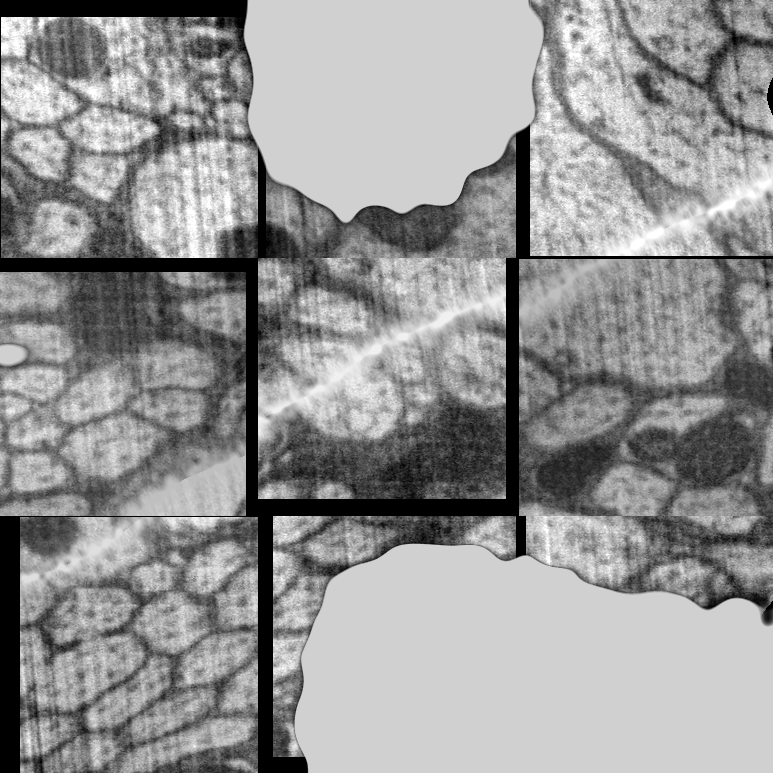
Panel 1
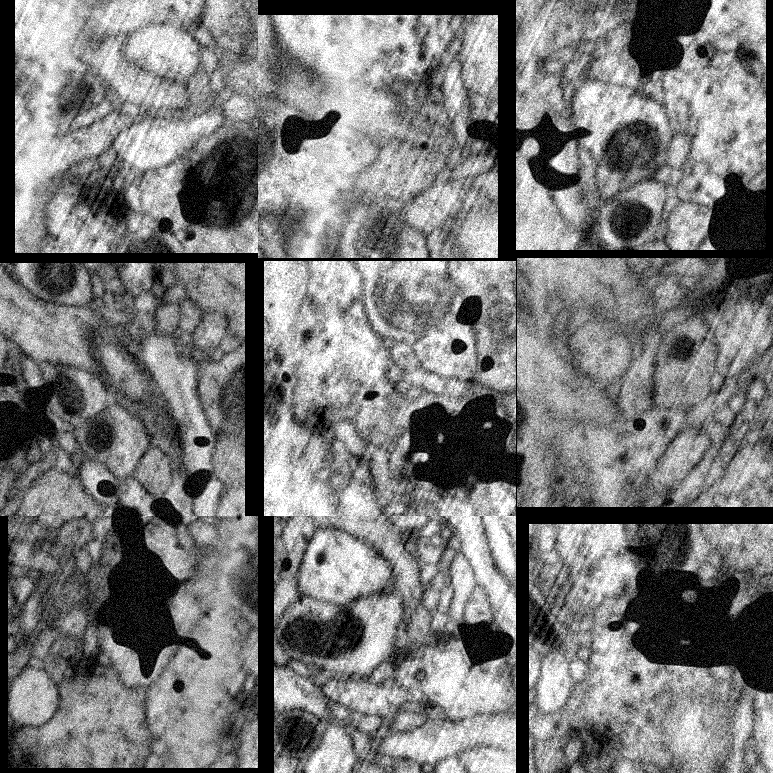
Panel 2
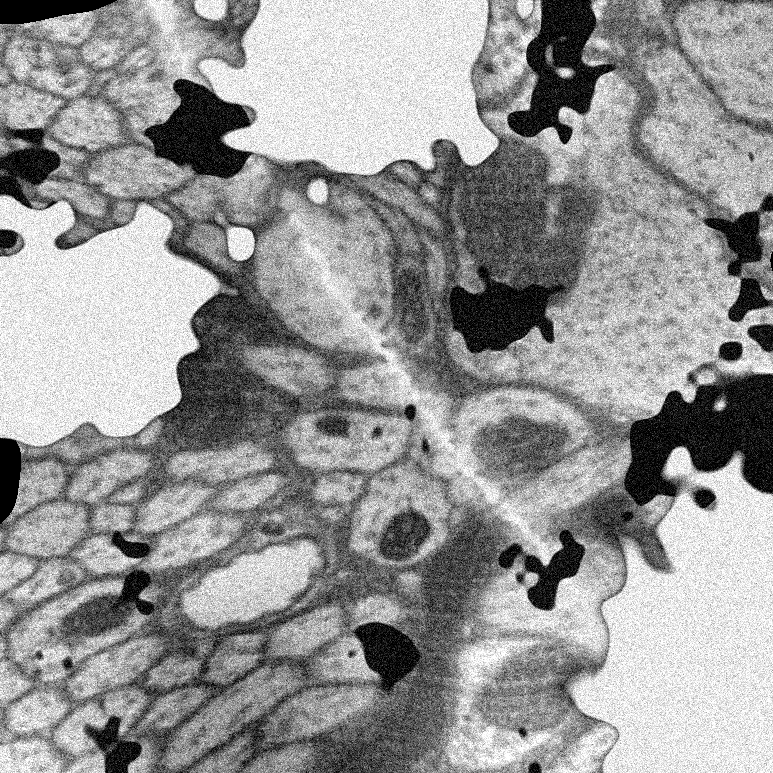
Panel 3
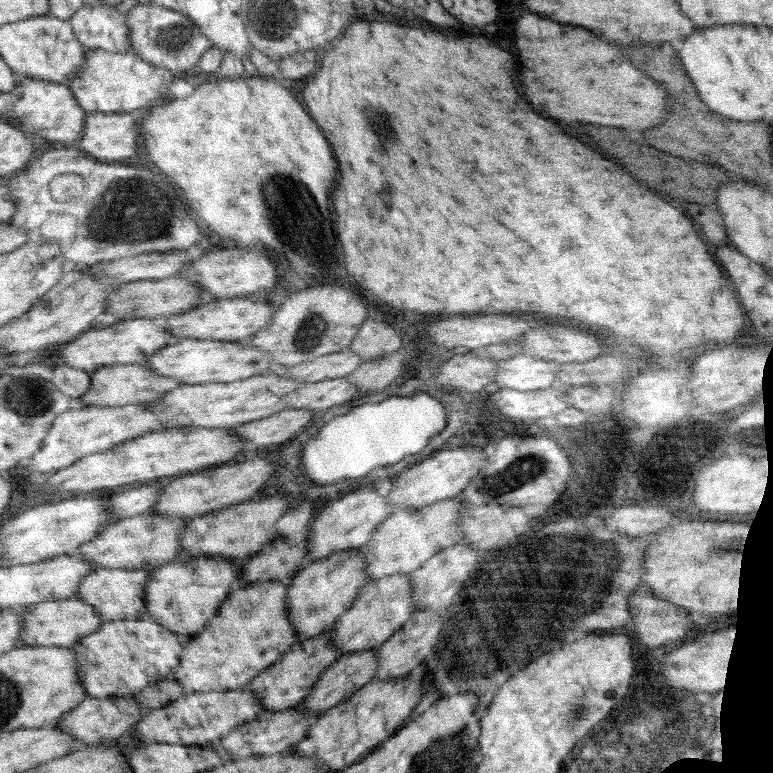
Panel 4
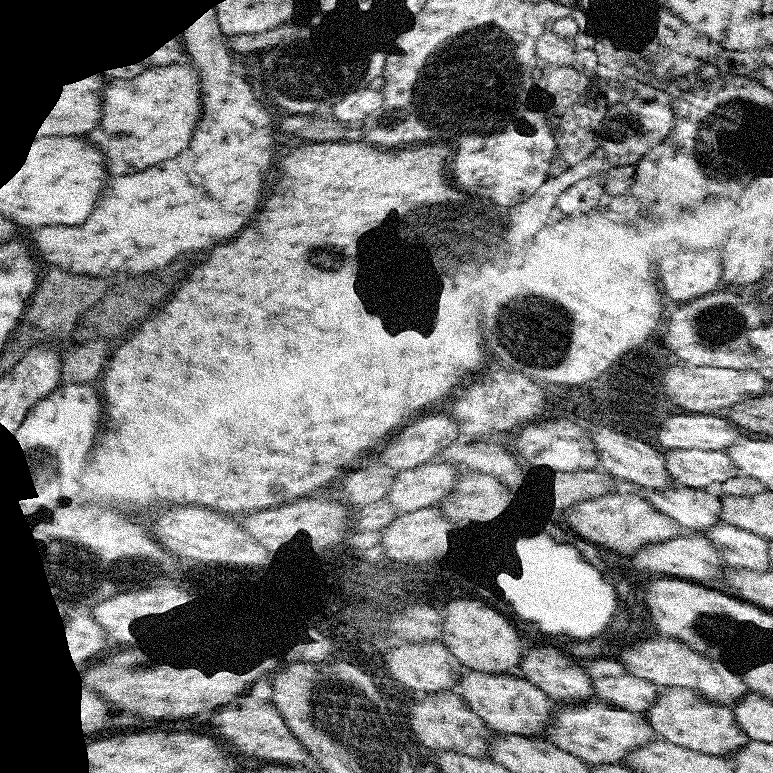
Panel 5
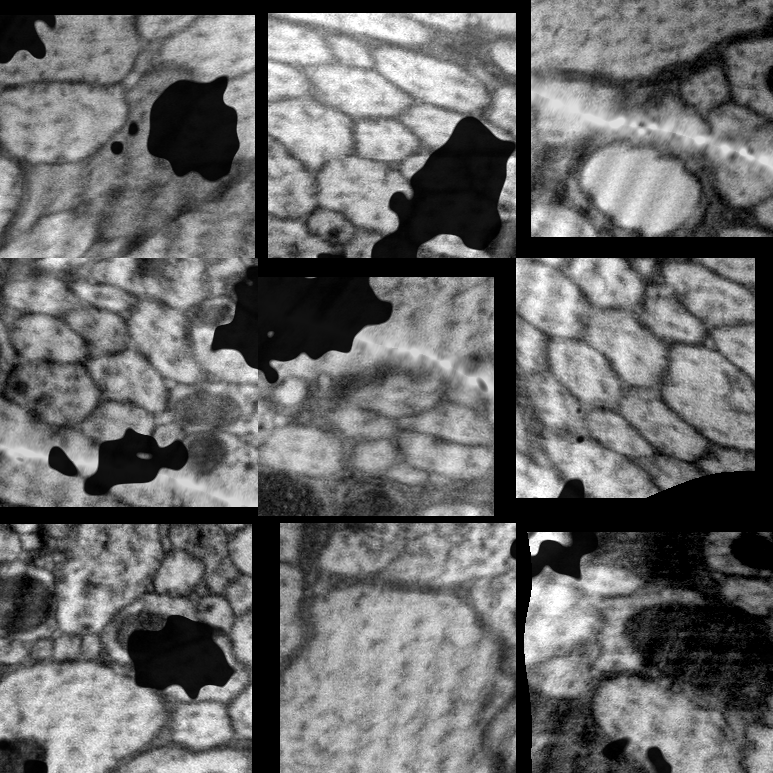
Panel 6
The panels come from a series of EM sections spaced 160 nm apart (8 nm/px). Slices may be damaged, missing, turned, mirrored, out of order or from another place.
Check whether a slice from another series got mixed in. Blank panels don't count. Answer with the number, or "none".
2

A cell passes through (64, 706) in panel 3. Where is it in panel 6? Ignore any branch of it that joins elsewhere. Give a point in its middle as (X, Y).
(388, 142)

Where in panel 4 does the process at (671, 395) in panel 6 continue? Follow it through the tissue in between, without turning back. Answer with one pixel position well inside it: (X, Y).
(255, 630)

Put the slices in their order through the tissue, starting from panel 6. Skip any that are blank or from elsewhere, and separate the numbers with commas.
6, 4, 5, 1, 3

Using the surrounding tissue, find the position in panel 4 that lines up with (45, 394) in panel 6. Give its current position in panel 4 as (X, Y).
(242, 357)

